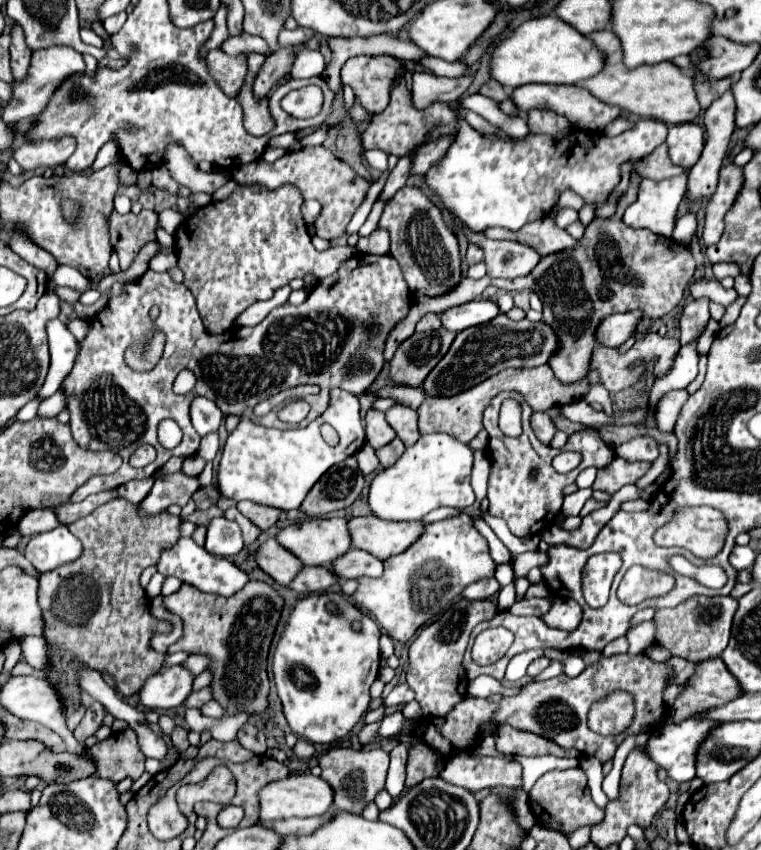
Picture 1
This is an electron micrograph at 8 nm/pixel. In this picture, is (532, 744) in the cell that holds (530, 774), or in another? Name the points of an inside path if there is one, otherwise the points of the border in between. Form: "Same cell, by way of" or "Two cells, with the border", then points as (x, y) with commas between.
Two cells, with the border (517, 756), (535, 757), (553, 755), (559, 758), (578, 757)

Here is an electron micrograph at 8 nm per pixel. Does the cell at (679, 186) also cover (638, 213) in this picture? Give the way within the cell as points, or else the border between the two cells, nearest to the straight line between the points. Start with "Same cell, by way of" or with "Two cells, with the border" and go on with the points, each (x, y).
Same cell, by way of (660, 210)

